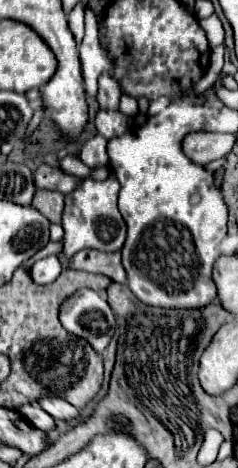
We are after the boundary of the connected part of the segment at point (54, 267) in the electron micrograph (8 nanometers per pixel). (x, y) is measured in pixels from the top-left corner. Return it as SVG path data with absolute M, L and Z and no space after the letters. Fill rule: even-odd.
M56 255L40 259L32 265L32 279L40 285L48 285L52 281L56 281L56 277L62 273L62 263Z

